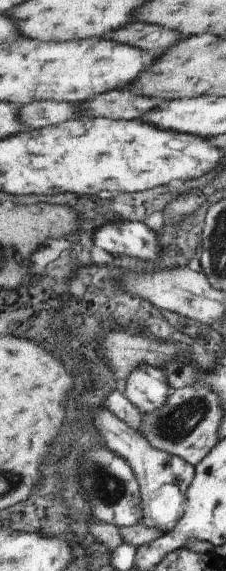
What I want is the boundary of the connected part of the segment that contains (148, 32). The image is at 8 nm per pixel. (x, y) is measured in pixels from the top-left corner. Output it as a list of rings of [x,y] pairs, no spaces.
[[[127,23],[125,27],[111,31],[109,39],[115,43],[129,43],[129,47],[141,47],[145,51],[157,51],[157,55],[159,55],[167,47],[171,47],[179,39],[179,35],[175,31],[167,31],[167,29],[161,29],[157,25]]]

